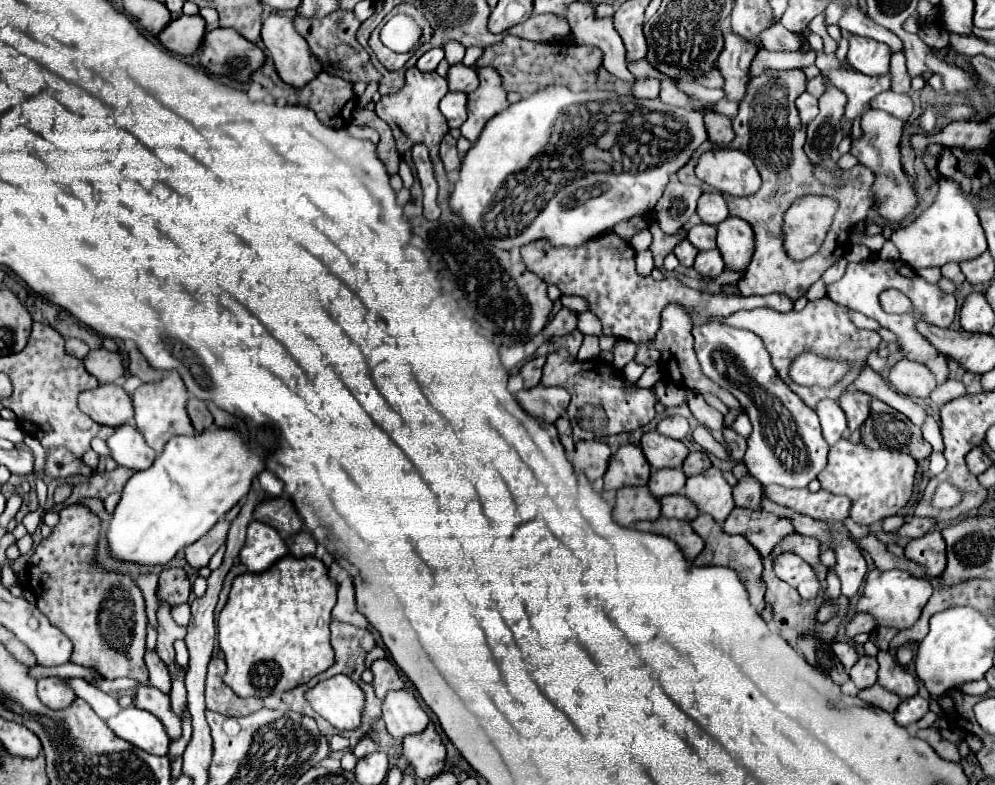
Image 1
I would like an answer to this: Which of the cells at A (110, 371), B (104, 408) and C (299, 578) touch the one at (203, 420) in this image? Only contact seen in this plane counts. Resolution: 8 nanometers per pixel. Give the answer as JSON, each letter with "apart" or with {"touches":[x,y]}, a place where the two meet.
{"A":"apart","B":"apart","C":"apart"}

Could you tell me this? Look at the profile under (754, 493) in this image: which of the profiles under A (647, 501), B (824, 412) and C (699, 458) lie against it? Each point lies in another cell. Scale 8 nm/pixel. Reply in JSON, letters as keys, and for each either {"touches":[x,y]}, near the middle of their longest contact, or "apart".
{"A":"apart","B":"apart","C":"apart"}

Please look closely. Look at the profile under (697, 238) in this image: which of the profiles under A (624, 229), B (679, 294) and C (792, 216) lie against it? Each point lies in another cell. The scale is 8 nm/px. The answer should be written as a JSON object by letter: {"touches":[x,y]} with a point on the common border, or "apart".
{"A":"apart","B":"apart","C":"apart"}

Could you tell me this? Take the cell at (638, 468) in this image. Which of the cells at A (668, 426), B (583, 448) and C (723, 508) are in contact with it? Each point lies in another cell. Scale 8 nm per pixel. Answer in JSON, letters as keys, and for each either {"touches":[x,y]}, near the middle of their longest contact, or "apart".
{"A":"apart","B":{"touches":[607,466]},"C":"apart"}

